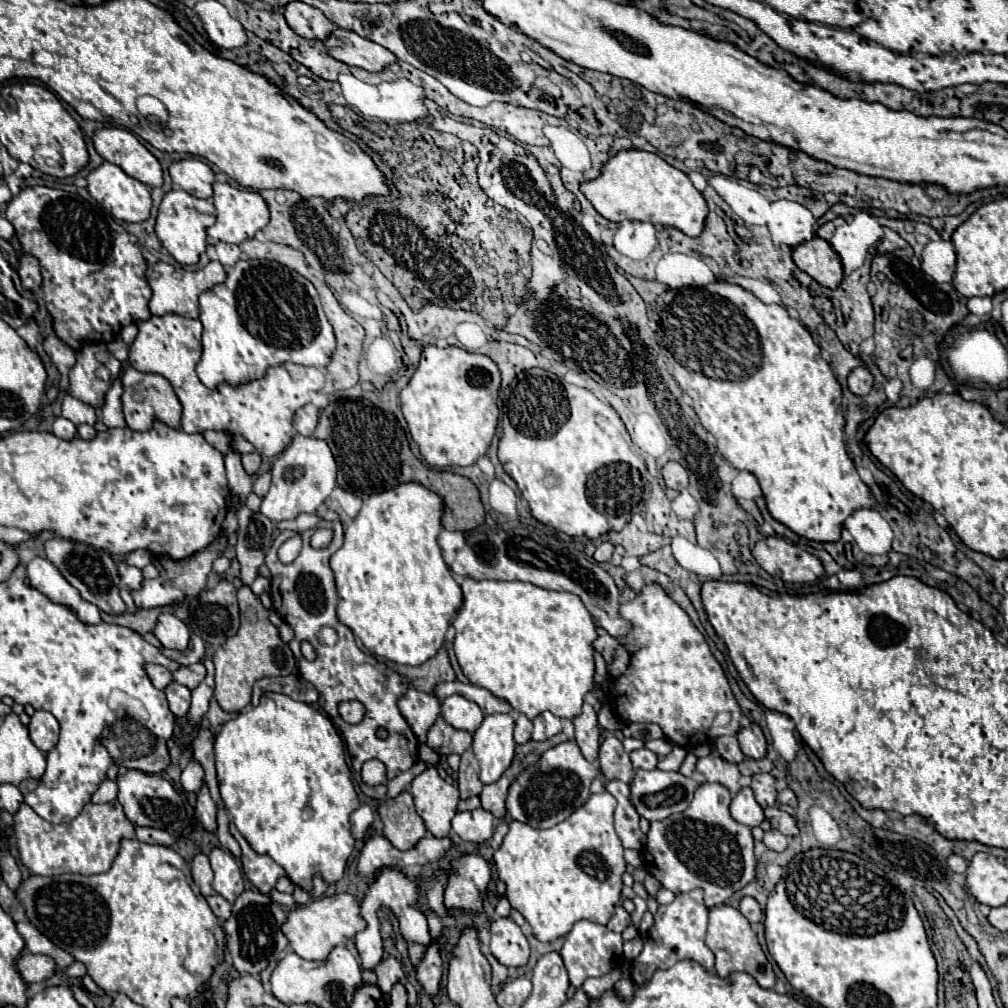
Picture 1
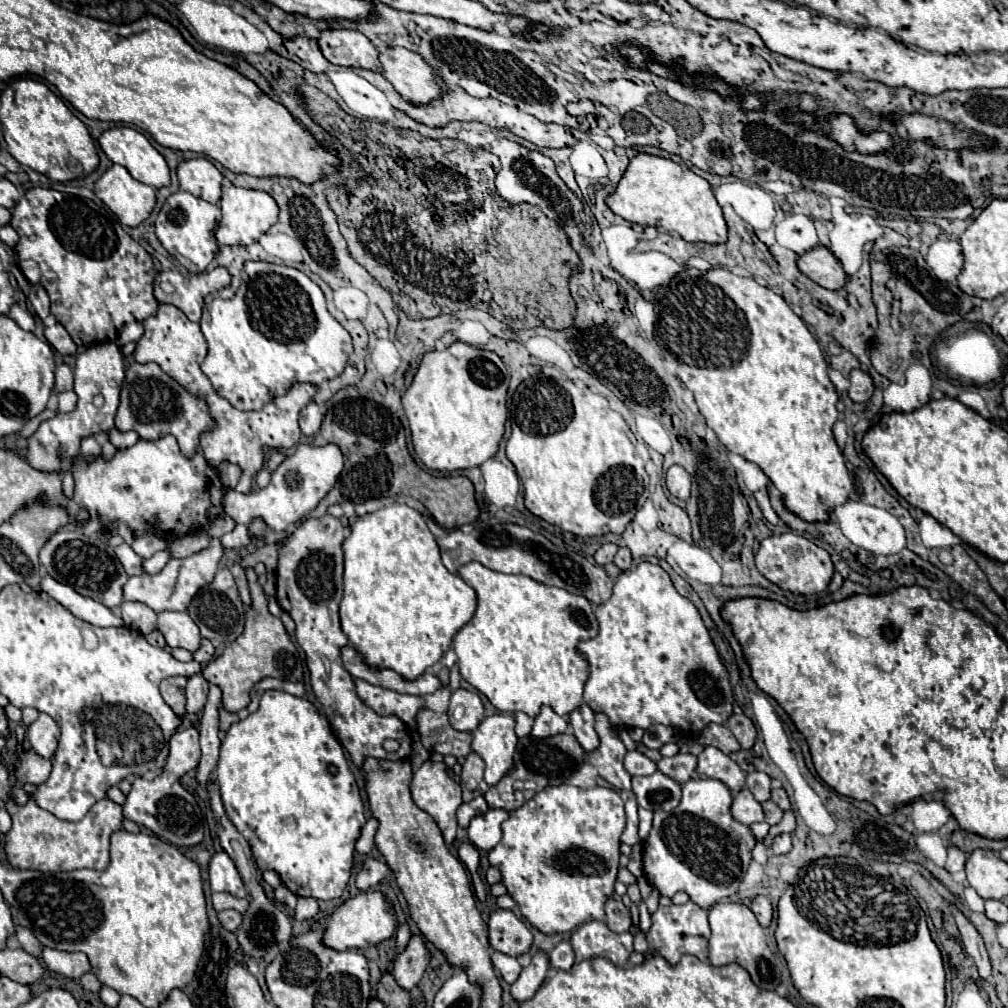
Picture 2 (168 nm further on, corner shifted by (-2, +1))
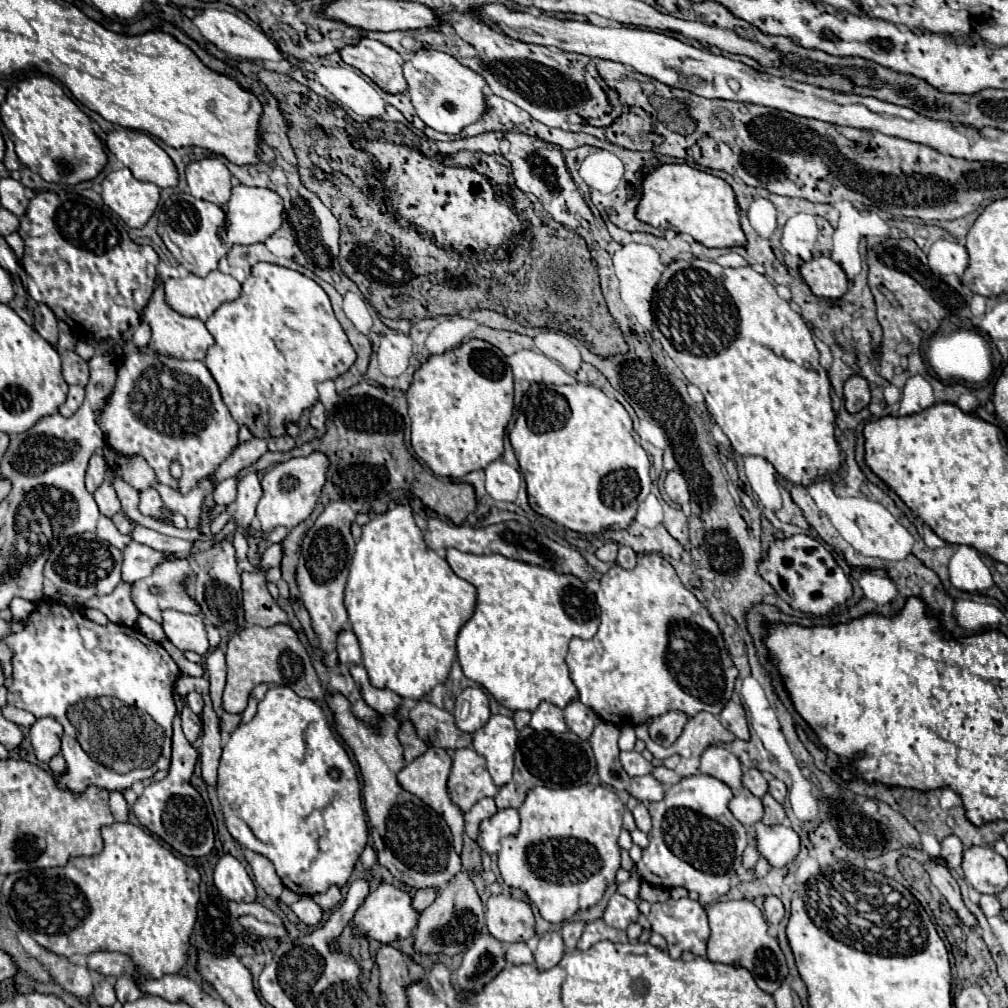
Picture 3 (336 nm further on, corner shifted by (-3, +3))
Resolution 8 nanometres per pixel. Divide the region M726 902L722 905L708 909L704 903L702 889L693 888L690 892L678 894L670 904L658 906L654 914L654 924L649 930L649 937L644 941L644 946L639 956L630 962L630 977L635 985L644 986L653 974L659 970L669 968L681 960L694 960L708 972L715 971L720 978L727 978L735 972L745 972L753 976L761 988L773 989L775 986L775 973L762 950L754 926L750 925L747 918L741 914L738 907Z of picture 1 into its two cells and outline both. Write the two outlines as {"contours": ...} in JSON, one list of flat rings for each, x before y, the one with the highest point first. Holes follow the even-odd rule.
{"contours":[[[693,888,690,892,678,894,670,904,658,907,643,949,630,962,630,977,634,984,644,986,657,970,666,970,681,960,694,960,706,971,714,971,714,955,706,943,709,909,705,906,702,889]],[[726,902,709,909,706,943,714,955,714,971,720,978,727,978,735,972,745,972,753,976,761,988,773,989,775,973,762,950,754,926,741,914,738,907]]]}

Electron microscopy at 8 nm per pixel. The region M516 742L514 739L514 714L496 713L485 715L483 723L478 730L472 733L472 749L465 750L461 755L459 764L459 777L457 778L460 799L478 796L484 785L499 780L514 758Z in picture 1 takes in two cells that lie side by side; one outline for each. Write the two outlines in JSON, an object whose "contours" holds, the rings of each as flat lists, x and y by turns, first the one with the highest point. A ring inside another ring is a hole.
{"contours":[[[514,714,485,715,481,726,472,733,472,749,483,785,499,780,512,763,515,748]],[[473,749,465,750,465,753,460,755,457,785,460,799,466,800,478,796,484,785,481,783,480,768]]]}

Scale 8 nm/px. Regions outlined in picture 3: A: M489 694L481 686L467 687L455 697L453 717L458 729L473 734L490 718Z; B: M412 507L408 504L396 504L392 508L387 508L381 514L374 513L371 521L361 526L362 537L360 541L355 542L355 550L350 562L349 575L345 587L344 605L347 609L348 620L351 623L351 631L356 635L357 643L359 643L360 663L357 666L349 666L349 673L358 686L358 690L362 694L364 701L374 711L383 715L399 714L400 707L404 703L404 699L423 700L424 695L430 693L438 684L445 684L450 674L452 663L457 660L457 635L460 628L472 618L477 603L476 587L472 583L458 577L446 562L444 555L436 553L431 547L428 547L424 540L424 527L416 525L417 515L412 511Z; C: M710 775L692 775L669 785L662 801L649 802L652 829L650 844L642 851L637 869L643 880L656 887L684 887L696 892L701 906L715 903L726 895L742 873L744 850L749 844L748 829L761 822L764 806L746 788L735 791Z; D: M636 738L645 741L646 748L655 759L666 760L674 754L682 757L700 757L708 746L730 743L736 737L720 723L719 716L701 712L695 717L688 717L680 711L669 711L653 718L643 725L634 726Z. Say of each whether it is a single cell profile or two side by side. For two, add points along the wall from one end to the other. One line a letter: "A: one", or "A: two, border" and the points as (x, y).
A: one
B: two, border (360, 662), (367, 673), (368, 679), (375, 686), (388, 688), (404, 698)
C: two, border (732, 798), (728, 804), (729, 810), (748, 828)
D: two, border (689, 717), (678, 738), (667, 747), (657, 744), (648, 735), (647, 724)

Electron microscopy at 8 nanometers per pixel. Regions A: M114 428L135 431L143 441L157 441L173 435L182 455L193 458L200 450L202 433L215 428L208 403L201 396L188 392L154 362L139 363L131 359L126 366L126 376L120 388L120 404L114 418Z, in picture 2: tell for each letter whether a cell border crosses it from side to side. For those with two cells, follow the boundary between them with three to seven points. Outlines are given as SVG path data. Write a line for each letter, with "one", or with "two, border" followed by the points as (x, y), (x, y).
A: one

